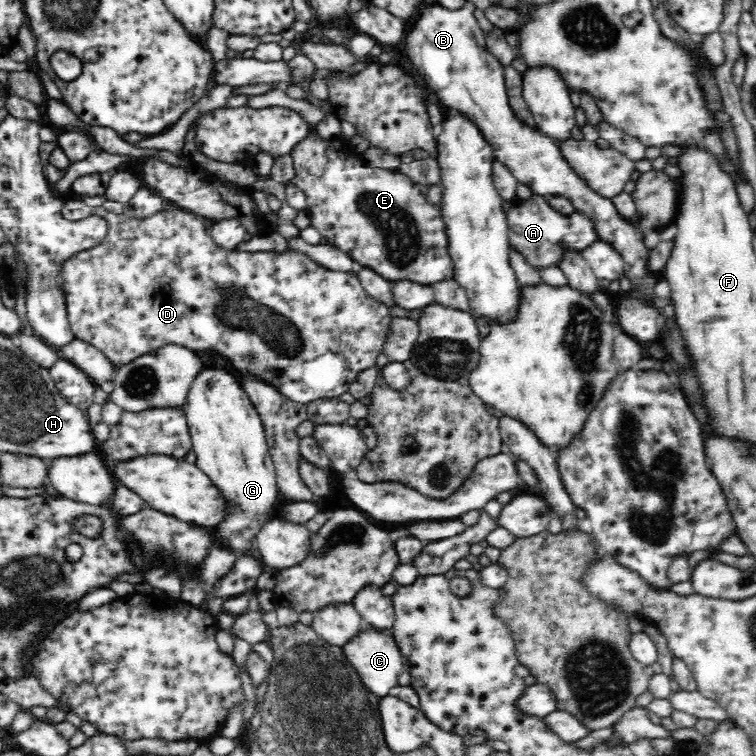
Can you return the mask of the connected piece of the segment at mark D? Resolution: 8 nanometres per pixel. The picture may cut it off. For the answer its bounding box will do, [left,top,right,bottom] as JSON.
[59,197,392,404]

